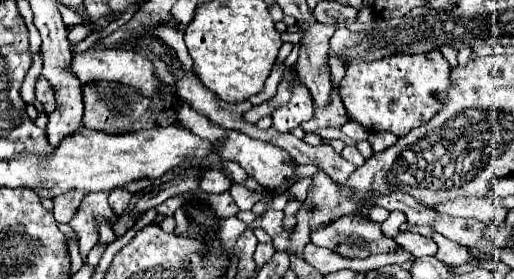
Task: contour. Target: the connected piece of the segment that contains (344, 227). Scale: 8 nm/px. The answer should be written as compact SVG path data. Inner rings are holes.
M355 214L339 216L327 226L313 230L311 242L347 258L367 258L379 252L401 250L393 238L387 238L381 232L381 226L377 222Z

